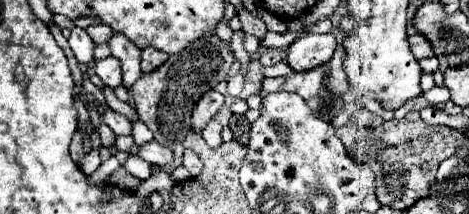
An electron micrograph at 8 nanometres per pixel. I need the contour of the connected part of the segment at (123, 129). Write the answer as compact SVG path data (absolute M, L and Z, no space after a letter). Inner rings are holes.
M106 109L102 121L104 121L116 135L130 135L130 133L132 133L132 125L130 125L130 121L128 121L124 115L116 113L114 109Z

